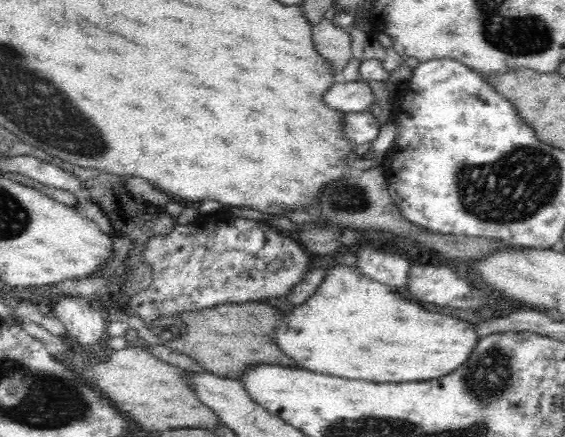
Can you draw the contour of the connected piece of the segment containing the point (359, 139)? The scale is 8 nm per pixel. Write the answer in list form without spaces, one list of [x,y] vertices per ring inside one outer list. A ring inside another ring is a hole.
[[[366,110],[357,113],[345,113],[342,129],[346,131],[346,137],[349,137],[349,142],[353,142],[353,146],[365,149],[376,138],[380,126]]]

